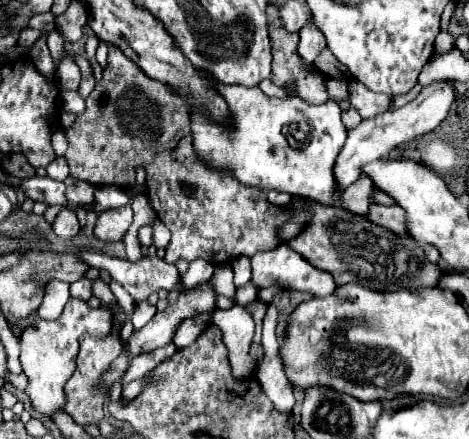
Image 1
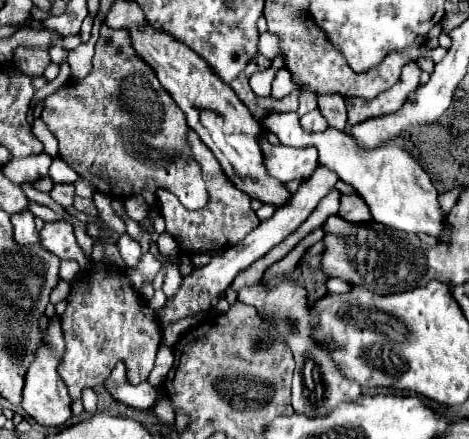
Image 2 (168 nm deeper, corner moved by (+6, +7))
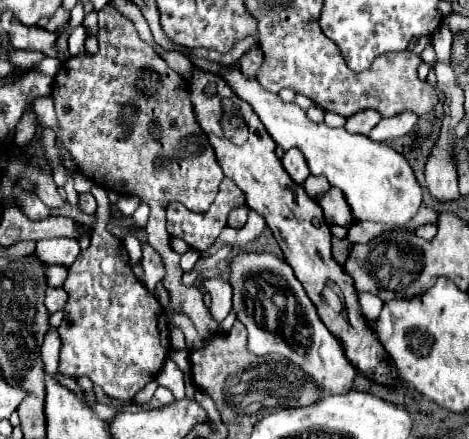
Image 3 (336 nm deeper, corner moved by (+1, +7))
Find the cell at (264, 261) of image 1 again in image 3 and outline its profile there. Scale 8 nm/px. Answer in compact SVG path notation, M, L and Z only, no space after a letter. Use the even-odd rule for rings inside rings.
M357 292L357 300L359 300L359 306L361 306L361 312L363 312L369 320L373 320L373 318L379 316L381 306L383 306L383 302L379 300L379 296L369 294L369 292Z

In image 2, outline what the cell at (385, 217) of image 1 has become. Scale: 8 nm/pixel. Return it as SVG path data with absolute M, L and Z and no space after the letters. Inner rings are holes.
M340 194L340 208L338 216L352 224L368 224L370 222L370 210L362 200L358 200L356 194Z

